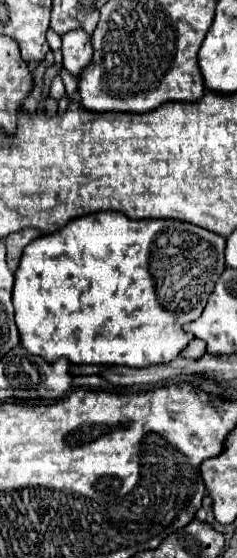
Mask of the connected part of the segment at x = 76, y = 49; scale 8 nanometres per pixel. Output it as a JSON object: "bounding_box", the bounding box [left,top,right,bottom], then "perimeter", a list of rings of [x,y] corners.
{"bounding_box":[61,30,93,76],"perimeter":[[[83,30],[67,32],[61,36],[63,46],[63,68],[71,72],[73,76],[79,76],[79,72],[91,62],[93,58],[93,48],[91,48],[91,38],[89,34],[83,34]]]}

